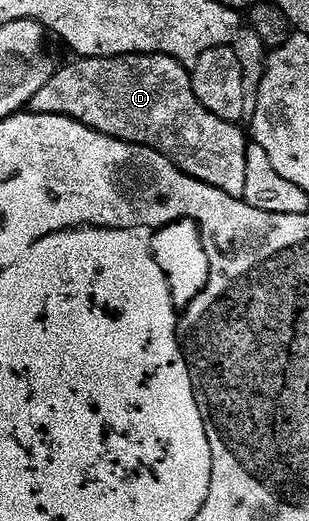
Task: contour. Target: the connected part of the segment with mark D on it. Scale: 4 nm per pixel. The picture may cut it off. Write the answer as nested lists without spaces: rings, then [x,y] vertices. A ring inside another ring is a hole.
[[[139,52],[129,56],[90,56],[87,58],[76,58],[73,61],[73,64],[68,64],[65,68],[64,65],[57,67],[56,71],[48,77],[46,86],[42,86],[42,90],[38,90],[38,93],[35,94],[29,104],[29,109],[35,115],[69,116],[72,120],[85,124],[87,128],[93,128],[96,132],[106,134],[115,140],[124,140],[128,144],[150,147],[155,152],[160,152],[163,156],[168,157],[180,171],[187,174],[190,178],[201,180],[203,184],[214,186],[231,196],[243,197],[246,190],[246,150],[250,143],[249,137],[246,135],[245,129],[244,132],[240,129],[241,125],[239,123],[223,120],[214,114],[210,114],[210,110],[206,110],[206,106],[202,106],[202,102],[198,102],[198,94],[194,94],[194,86],[192,85],[192,73],[185,65],[179,64],[173,56],[163,56],[160,52]]]

